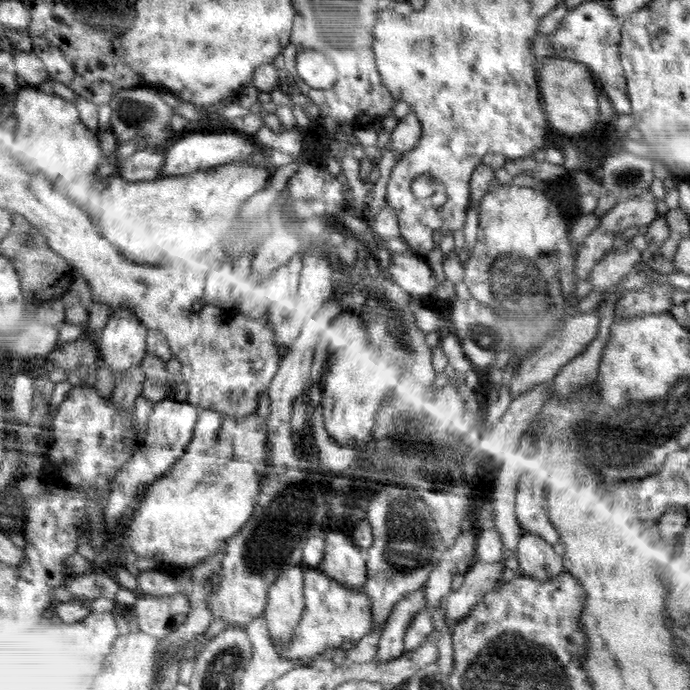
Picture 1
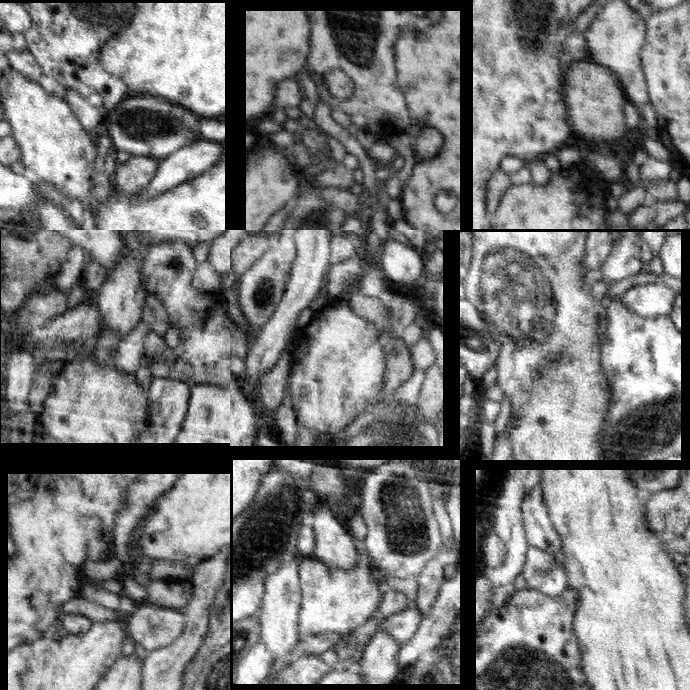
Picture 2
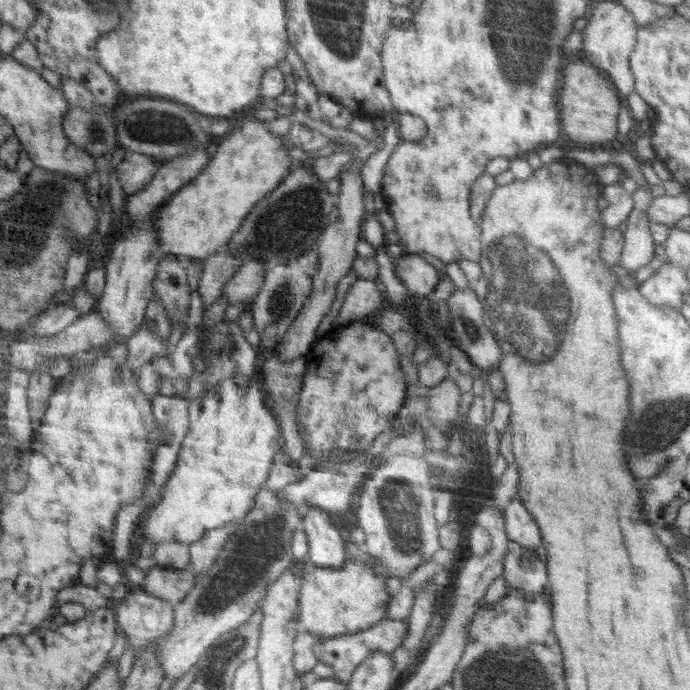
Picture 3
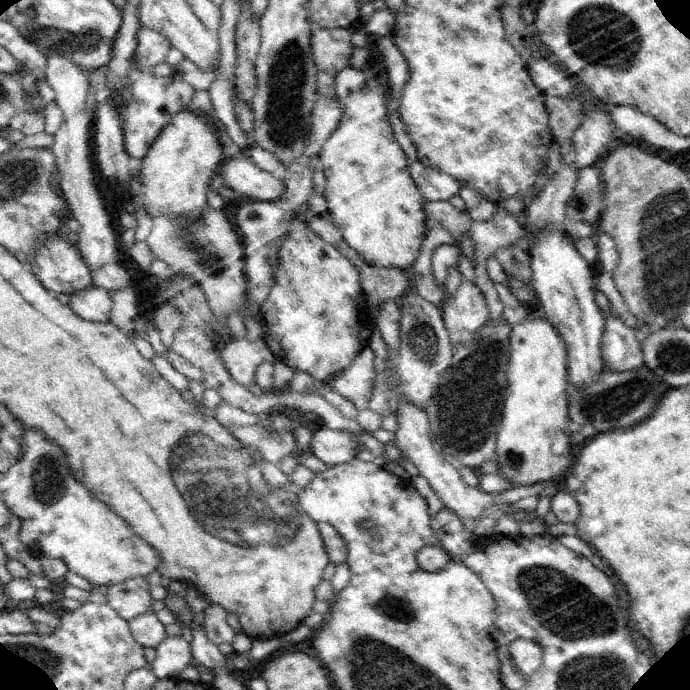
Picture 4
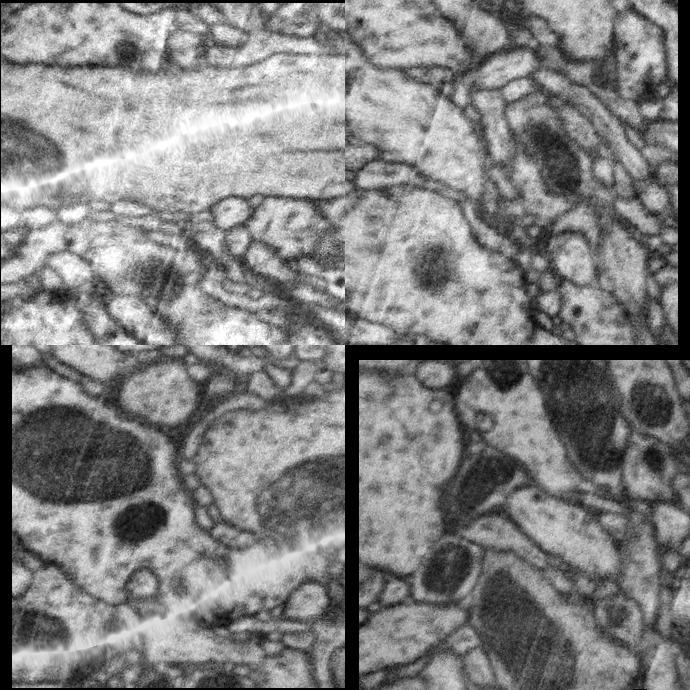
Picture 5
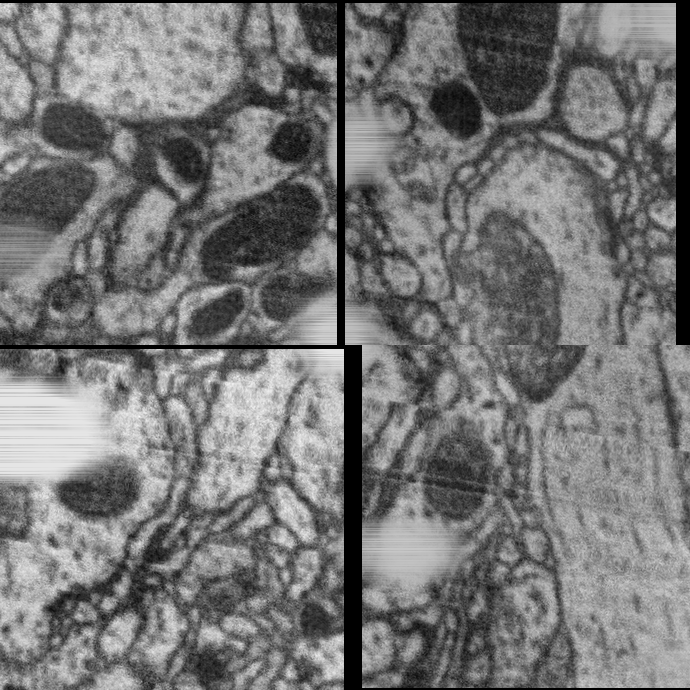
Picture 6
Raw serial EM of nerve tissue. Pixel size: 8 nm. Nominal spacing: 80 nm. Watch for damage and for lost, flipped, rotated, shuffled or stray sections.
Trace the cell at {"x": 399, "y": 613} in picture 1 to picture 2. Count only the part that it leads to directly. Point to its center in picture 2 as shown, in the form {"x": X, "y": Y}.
{"x": 378, "y": 665}

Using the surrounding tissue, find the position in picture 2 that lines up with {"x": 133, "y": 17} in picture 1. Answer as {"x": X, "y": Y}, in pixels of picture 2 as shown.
{"x": 135, "y": 23}

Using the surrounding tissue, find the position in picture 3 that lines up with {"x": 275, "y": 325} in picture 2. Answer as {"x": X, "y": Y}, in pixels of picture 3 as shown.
{"x": 292, "y": 340}

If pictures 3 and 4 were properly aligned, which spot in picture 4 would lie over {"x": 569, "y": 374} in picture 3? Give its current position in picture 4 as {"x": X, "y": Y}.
{"x": 152, "y": 461}

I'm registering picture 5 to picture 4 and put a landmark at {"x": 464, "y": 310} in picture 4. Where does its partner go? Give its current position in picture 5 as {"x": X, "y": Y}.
{"x": 642, "y": 461}

